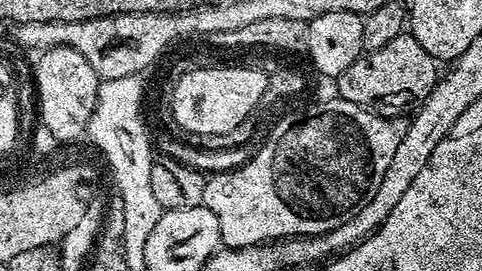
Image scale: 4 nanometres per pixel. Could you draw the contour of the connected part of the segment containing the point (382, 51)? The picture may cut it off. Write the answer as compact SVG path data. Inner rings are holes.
M404 32L383 42L370 53L369 50L362 52L355 63L347 67L347 71L336 77L336 96L342 101L378 113L381 117L405 117L414 107L420 107L437 85L439 62L423 51L423 43L419 43L412 32Z

